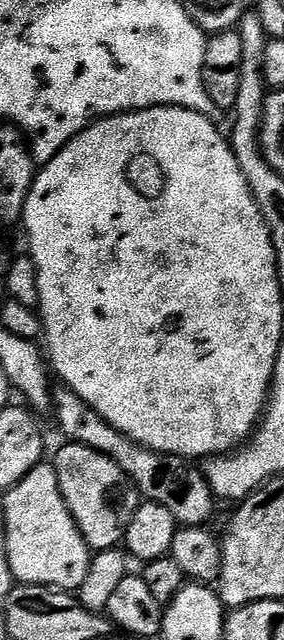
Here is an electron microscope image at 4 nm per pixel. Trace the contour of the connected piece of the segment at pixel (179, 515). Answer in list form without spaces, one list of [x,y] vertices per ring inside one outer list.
[[[57,385],[52,388],[52,414],[57,414],[57,423],[66,436],[66,440],[74,443],[82,443],[115,461],[123,473],[133,480],[137,486],[142,500],[163,505],[168,509],[171,517],[175,517],[178,525],[183,527],[204,527],[213,515],[213,503],[215,496],[211,485],[205,480],[204,470],[194,465],[190,460],[182,459],[179,455],[168,455],[162,451],[153,451],[149,447],[143,447],[131,437],[119,433],[83,397],[78,395],[64,385]]]

